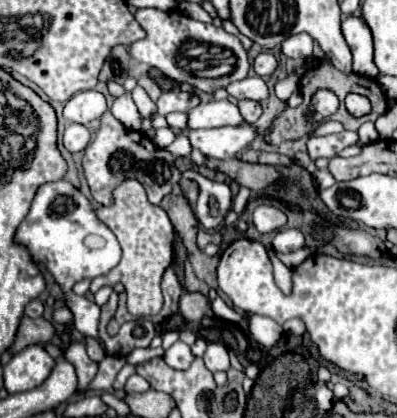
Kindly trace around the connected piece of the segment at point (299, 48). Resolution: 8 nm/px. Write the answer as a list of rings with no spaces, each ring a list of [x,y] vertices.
[[[295,34],[289,36],[283,44],[281,50],[287,58],[295,58],[295,60],[309,60],[311,52],[313,52],[313,38],[309,34]]]

